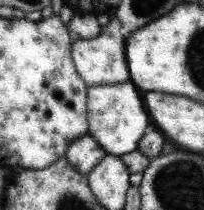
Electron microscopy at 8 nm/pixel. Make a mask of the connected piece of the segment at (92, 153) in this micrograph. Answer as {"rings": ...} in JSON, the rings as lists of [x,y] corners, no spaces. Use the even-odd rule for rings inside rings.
{"rings":[[[87,133],[70,142],[65,157],[78,172],[88,175],[90,170],[106,155],[105,150]]]}

